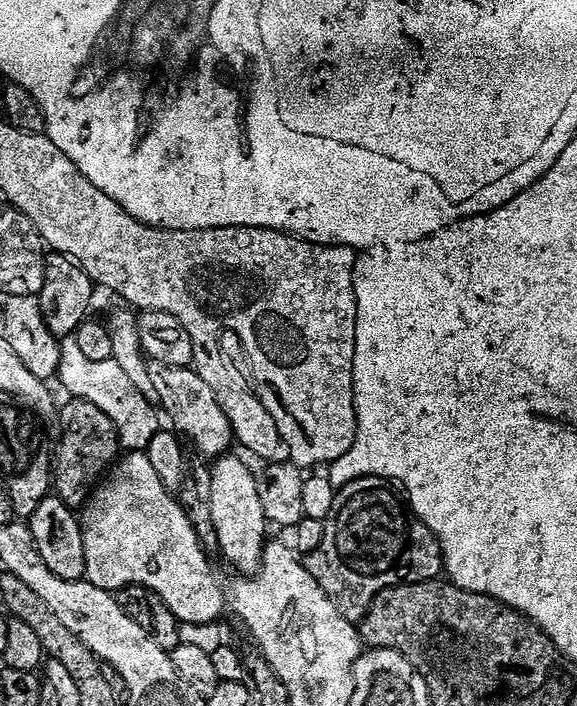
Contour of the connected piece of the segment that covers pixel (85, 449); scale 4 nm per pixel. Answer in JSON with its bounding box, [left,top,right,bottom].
[54,399,121,510]

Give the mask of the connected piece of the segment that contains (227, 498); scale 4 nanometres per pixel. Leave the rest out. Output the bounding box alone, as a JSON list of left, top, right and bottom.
[211,454,270,574]

